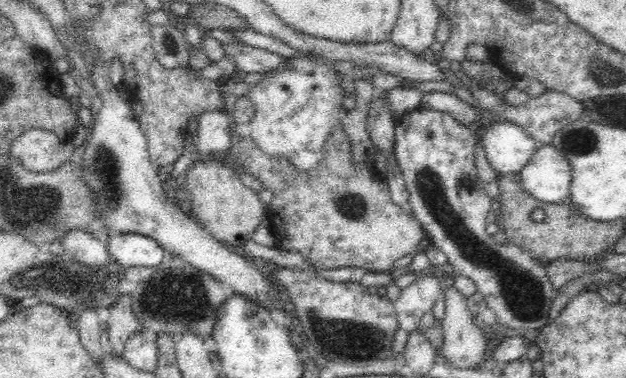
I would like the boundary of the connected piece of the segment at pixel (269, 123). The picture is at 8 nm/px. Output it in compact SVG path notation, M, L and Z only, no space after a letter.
M305 55L285 58L285 65L281 69L273 69L267 73L261 73L261 81L253 83L253 86L245 93L245 98L255 106L255 115L249 117L249 121L243 127L244 135L253 140L253 144L261 149L267 156L281 156L289 164L293 164L299 172L308 172L315 169L318 163L326 156L326 144L331 130L340 127L346 108L343 105L345 89L341 86L342 77L335 67L335 61L317 55Z

